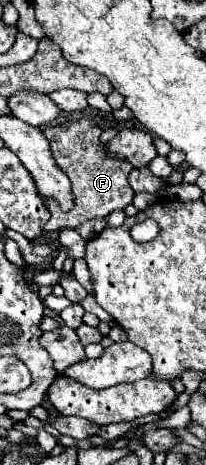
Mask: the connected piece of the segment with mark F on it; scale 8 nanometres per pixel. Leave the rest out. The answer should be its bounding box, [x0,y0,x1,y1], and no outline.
[41,117,135,231]

